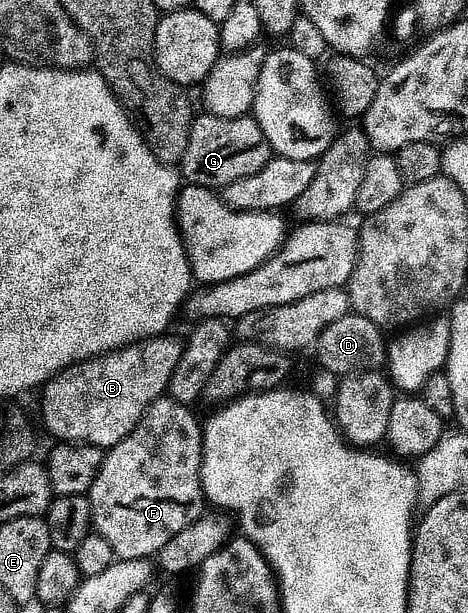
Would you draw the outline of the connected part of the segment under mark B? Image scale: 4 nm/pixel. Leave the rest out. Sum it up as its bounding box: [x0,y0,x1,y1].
[41,334,185,450]

